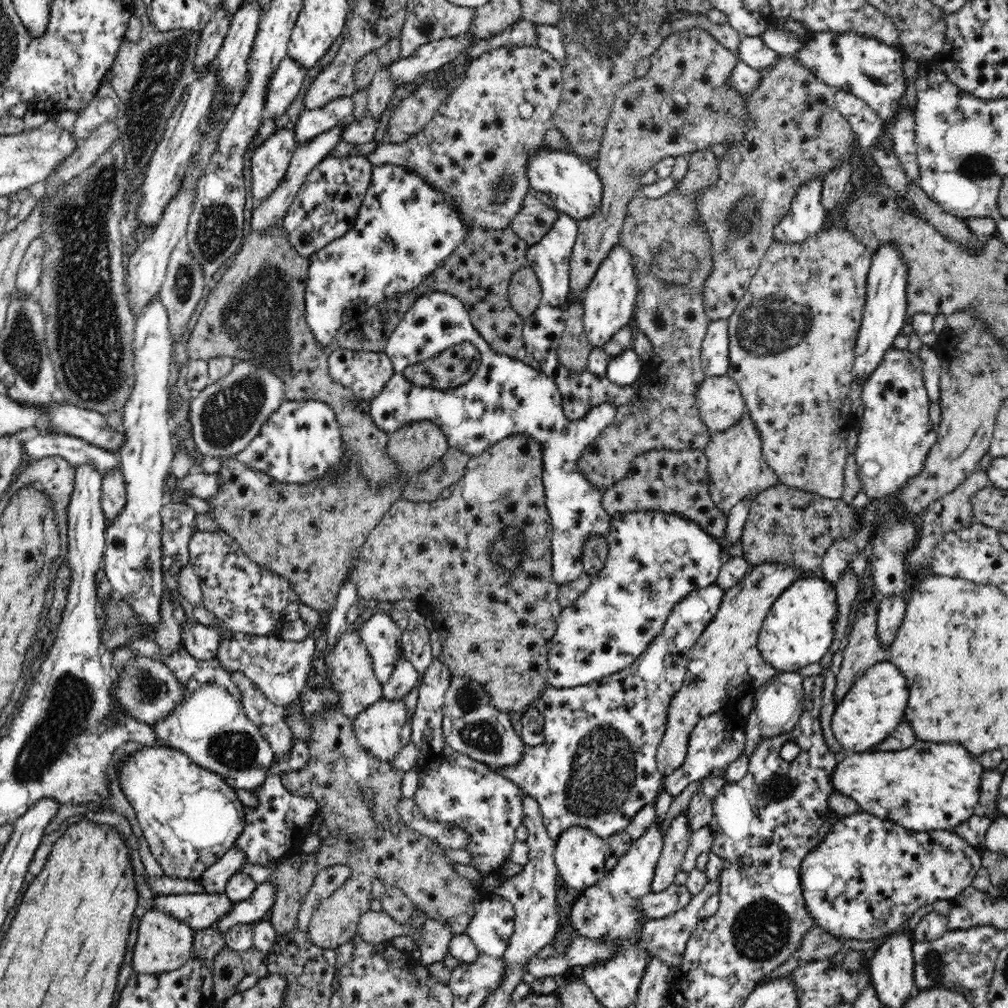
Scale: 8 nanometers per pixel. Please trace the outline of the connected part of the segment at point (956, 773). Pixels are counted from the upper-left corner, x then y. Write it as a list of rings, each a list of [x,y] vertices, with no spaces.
[[[916,742],[914,746],[900,752],[846,753],[839,757],[830,776],[830,785],[839,793],[853,798],[859,804],[859,810],[897,822],[904,828],[920,832],[953,832],[953,828],[978,813],[981,776],[984,771],[974,756],[960,744]]]

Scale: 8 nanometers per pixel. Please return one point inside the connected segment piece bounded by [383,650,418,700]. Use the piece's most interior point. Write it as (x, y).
(404, 677)

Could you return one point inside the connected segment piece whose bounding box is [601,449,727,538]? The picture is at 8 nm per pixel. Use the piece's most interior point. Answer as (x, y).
(677, 482)

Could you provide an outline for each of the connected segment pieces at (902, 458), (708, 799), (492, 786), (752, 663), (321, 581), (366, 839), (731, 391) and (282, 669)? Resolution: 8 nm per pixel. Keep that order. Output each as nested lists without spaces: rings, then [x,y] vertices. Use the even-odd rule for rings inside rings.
[[[890,346],[876,370],[863,381],[861,395],[864,412],[857,423],[859,433],[854,454],[861,488],[874,502],[874,498],[894,494],[922,470],[937,432],[928,416],[931,401],[924,384],[923,364],[916,353]]]
[[[704,777],[700,787],[693,794],[684,812],[688,819],[690,838],[693,832],[702,827],[708,827],[713,817],[713,804],[717,794],[721,793],[724,786],[724,777]]]
[[[434,659],[428,666],[428,672],[420,686],[417,706],[411,716],[412,744],[420,751],[417,765],[414,770],[419,774],[420,784],[413,799],[417,802],[420,810],[424,811],[425,817],[438,822],[451,822],[461,826],[467,832],[469,840],[467,850],[474,856],[473,867],[481,872],[488,872],[494,876],[503,876],[501,864],[509,859],[513,844],[517,841],[516,829],[523,823],[524,807],[523,796],[518,786],[502,775],[488,769],[488,765],[478,762],[469,756],[456,753],[446,745],[442,733],[442,718],[444,695],[450,686],[452,675],[449,669],[441,662]]]
[[[764,562],[764,564],[753,565],[738,584],[724,591],[716,617],[708,624],[707,630],[704,630],[691,652],[692,658],[689,658],[688,671],[680,690],[666,706],[666,730],[656,753],[658,768],[665,776],[672,774],[685,761],[690,734],[702,718],[714,714],[717,710],[724,710],[730,698],[736,698],[736,696],[741,698],[744,694],[753,692],[758,685],[764,685],[779,673],[762,658],[757,643],[763,623],[774,602],[785,590],[788,590],[789,586],[792,586],[793,582],[803,579],[803,572],[804,569],[799,566],[792,566],[786,562]]]
[[[235,458],[223,459],[218,475],[218,492],[208,498],[208,512],[216,520],[219,528],[232,535],[240,548],[256,564],[269,568],[285,578],[296,594],[298,602],[321,616],[329,614],[336,603],[337,593],[350,574],[350,562],[356,561],[358,552],[368,536],[368,532],[386,514],[392,502],[402,497],[402,487],[392,483],[383,489],[372,488],[360,475],[356,459],[349,458],[346,478],[338,478],[338,483],[308,483],[307,485],[281,483],[262,471],[254,470]]]
[[[324,706],[320,712],[314,712],[309,717],[310,758],[306,766],[280,774],[282,786],[290,793],[316,801],[318,816],[328,827],[329,834],[321,840],[316,852],[308,854],[297,850],[296,856],[289,853],[276,865],[276,870],[270,874],[271,878],[267,881],[275,887],[274,900],[267,919],[279,934],[290,932],[296,926],[300,907],[316,874],[328,866],[344,865],[350,868],[350,878],[340,889],[318,904],[308,924],[308,938],[314,945],[322,949],[337,949],[340,945],[352,941],[353,936],[357,934],[359,918],[370,911],[371,889],[377,879],[388,888],[402,889],[418,911],[424,911],[428,917],[446,923],[452,936],[467,934],[470,919],[476,914],[476,905],[482,902],[482,898],[479,898],[480,889],[455,869],[456,862],[448,857],[444,847],[435,839],[420,834],[401,819],[399,802],[404,799],[402,781],[405,772],[392,770],[390,763],[382,764],[381,760],[364,751],[354,735],[353,720],[354,718],[346,716],[338,706]]]
[[[728,375],[708,377],[697,390],[702,422],[713,433],[732,428],[747,412],[740,387]]]
[[[236,633],[230,640],[219,645],[216,659],[229,673],[240,672],[256,684],[270,702],[279,707],[296,700],[306,687],[308,674],[312,670],[315,640],[306,638],[302,642],[284,641],[276,636],[259,636]]]

